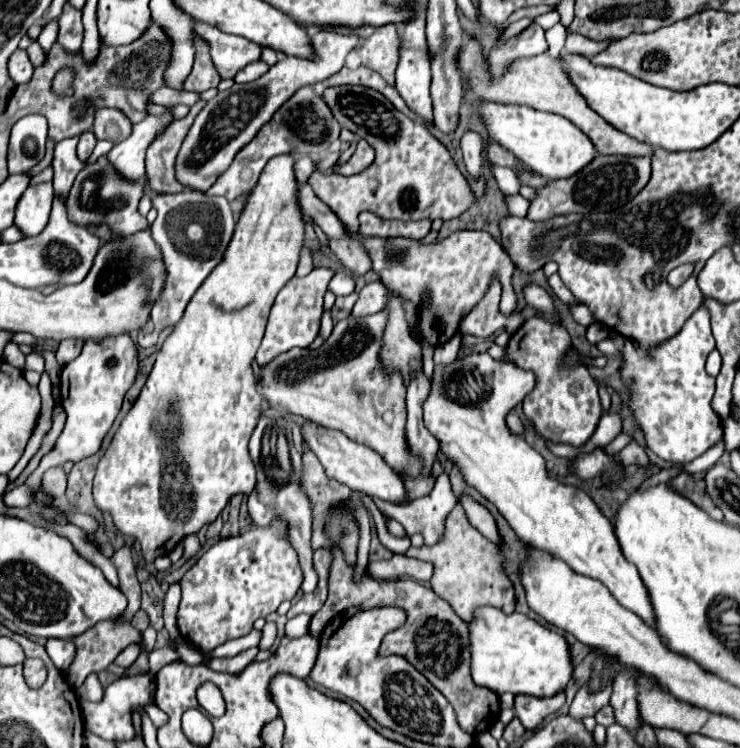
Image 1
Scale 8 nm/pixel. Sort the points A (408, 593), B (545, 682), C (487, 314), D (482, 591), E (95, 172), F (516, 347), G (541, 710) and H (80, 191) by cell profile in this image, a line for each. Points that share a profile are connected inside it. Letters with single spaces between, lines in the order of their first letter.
A
B
C
D
E H
F
G

